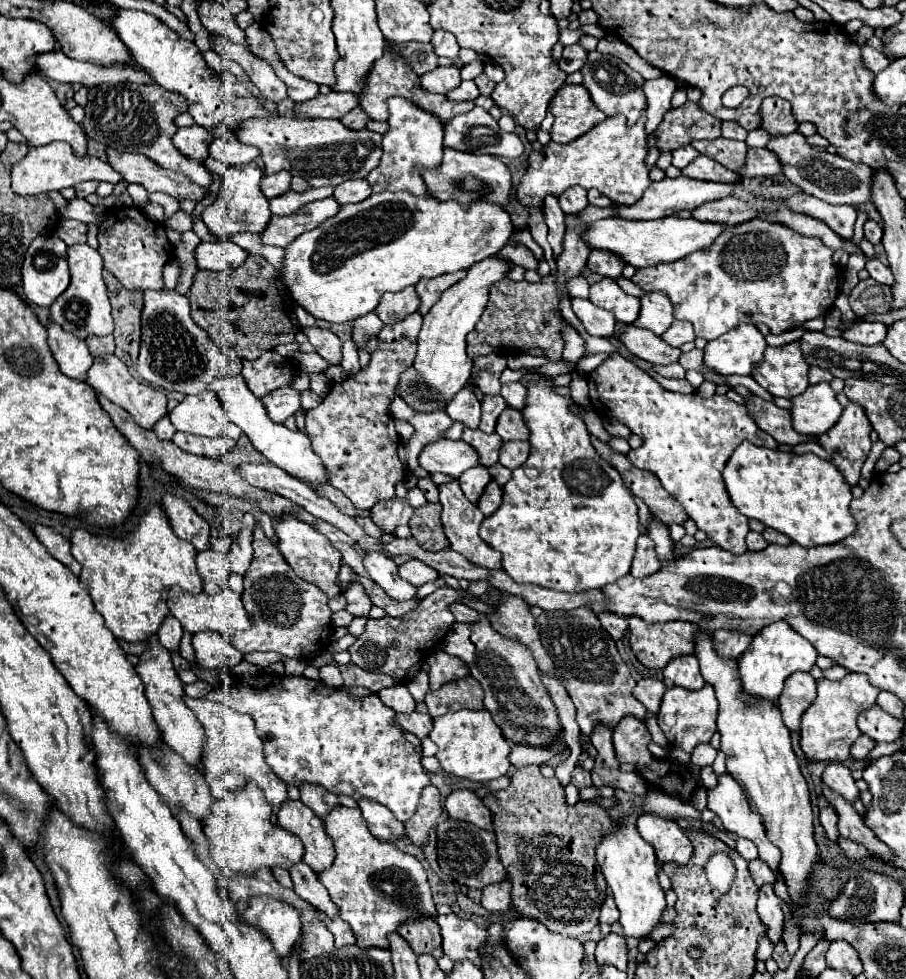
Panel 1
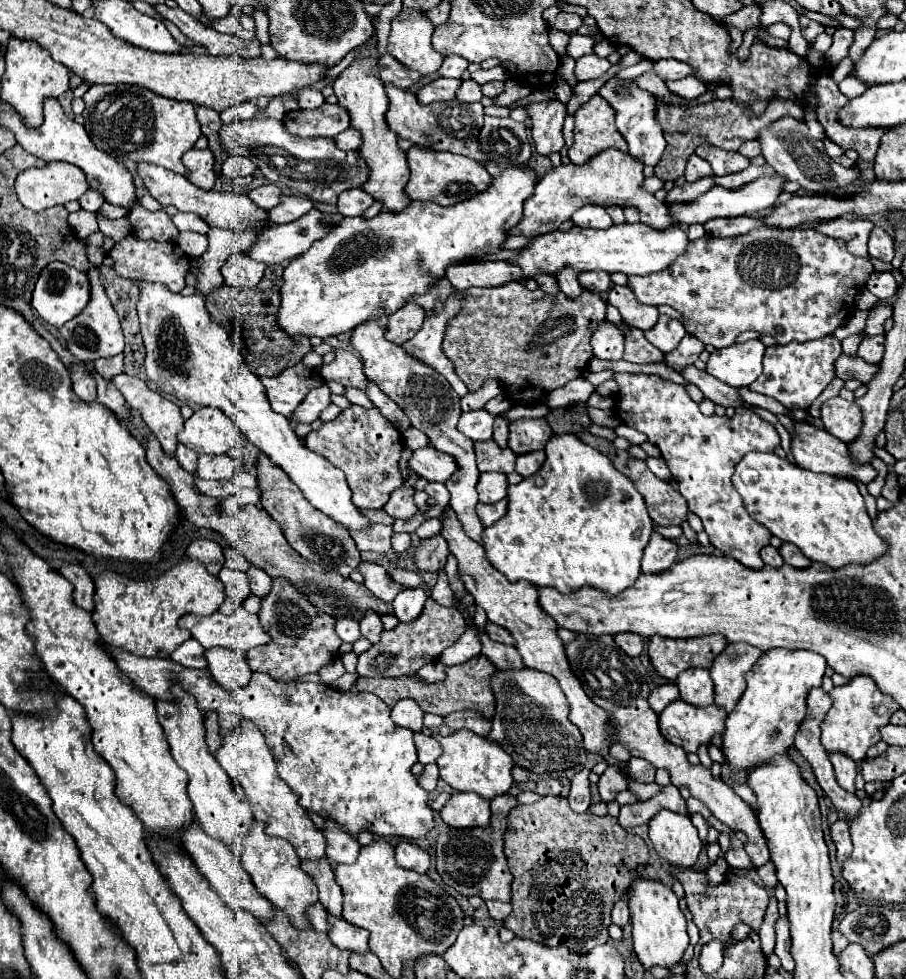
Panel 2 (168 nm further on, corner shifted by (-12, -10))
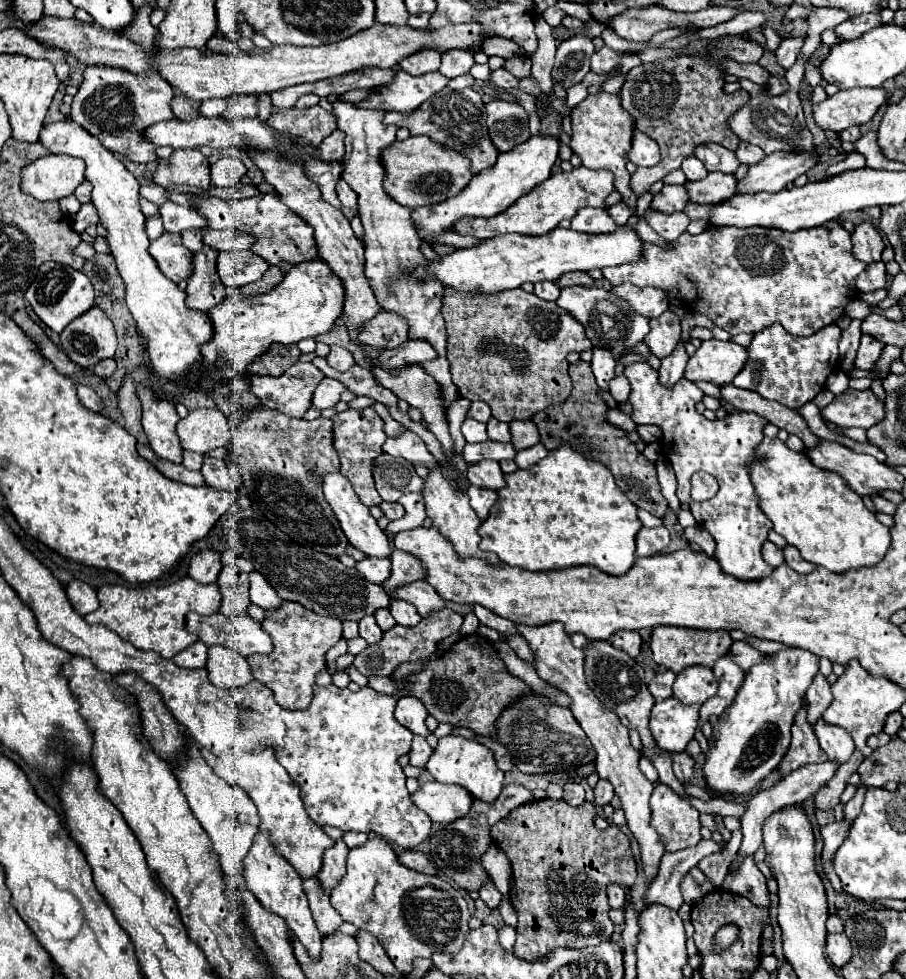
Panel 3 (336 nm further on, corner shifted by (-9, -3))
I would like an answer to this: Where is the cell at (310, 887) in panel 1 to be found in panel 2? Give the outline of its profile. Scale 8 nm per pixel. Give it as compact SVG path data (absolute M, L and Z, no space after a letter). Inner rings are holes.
M329 919L329 923L331 923L329 939L337 947L347 949L351 953L359 953L359 955L369 951L369 931L353 927L353 925L345 923L343 919Z

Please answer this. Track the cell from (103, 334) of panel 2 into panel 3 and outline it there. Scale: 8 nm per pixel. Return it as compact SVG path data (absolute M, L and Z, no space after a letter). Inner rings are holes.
M90 308L72 320L60 334L62 350L80 366L94 366L104 358L114 358L116 352L116 332L110 318L98 308Z

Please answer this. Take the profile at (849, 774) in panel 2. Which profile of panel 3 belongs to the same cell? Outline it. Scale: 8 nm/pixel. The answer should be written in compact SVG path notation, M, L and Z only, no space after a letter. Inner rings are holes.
M818 720L814 726L814 732L816 732L818 744L826 752L828 760L834 760L836 764L848 762L848 758L854 752L854 740L850 738L850 734L844 732L844 728L830 726L824 720Z

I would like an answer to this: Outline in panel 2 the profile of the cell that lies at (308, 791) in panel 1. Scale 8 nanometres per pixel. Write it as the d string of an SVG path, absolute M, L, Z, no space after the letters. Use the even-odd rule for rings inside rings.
M325 821L323 835L327 839L325 857L329 859L331 867L335 867L339 863L355 863L357 861L357 855L359 855L359 849L361 849L359 843L349 839L345 833L341 833L335 823Z

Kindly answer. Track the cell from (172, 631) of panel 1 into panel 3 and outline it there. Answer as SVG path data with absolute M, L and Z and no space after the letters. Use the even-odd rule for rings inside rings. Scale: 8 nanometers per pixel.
M198 640L190 648L184 648L182 652L178 652L172 660L182 668L204 668L206 666L206 652L208 652L206 644L202 644Z

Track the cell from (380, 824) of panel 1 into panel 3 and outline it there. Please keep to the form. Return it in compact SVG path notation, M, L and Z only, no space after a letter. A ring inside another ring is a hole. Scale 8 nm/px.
M404 850L404 852L398 854L398 860L400 860L400 864L404 864L412 870L418 870L418 872L424 872L424 874L436 874L434 864L420 850Z

